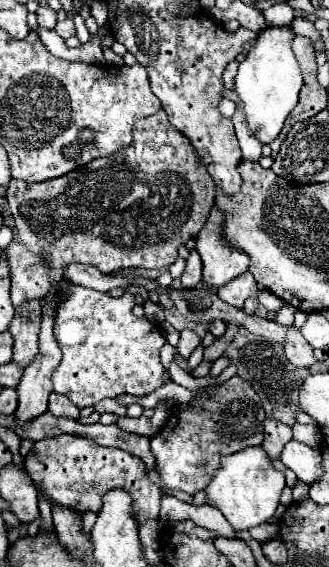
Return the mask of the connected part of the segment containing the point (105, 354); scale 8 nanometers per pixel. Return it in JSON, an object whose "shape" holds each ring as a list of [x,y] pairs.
{"shape":[[[55,281],[43,303],[55,297],[55,339],[63,351],[63,359],[51,375],[55,393],[69,397],[77,407],[91,407],[119,393],[149,395],[163,385],[167,369],[159,361],[159,351],[165,345],[165,337],[157,323],[131,313],[136,304],[133,294],[125,291],[121,297],[111,297],[75,283],[61,289],[61,283]]]}

